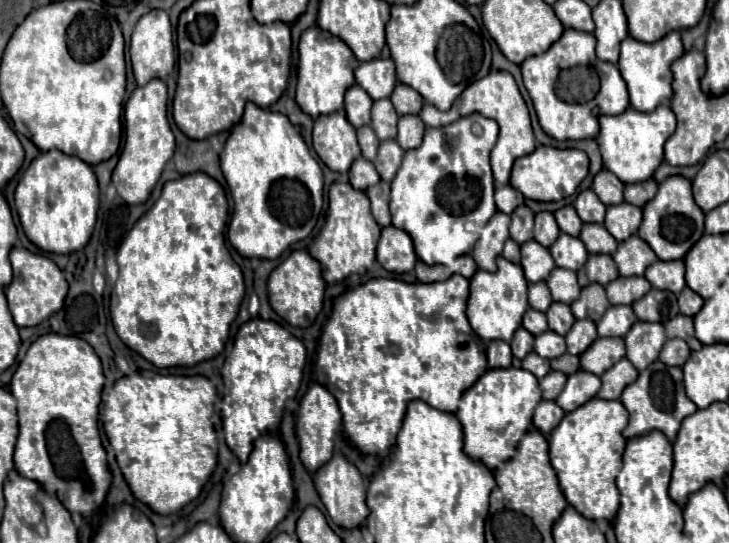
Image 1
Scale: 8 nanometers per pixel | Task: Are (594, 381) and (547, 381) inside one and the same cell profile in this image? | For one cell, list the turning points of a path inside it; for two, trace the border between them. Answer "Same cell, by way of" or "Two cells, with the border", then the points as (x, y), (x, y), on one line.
Two cells, with the border (555, 400), (562, 393), (562, 390), (566, 385), (567, 375)

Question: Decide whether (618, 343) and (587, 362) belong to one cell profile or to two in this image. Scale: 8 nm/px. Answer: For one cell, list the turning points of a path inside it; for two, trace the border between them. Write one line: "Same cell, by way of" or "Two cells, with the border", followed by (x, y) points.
Same cell, by way of (601, 346)

